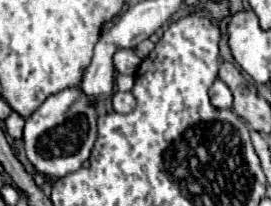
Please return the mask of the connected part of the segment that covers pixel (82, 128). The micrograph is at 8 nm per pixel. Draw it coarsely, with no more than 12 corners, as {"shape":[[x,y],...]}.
{"shape":[[78,87],[50,95],[26,119],[36,171],[78,171],[96,141],[96,105]]}

